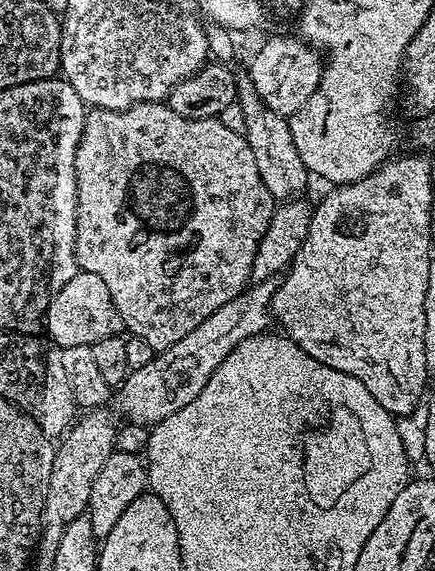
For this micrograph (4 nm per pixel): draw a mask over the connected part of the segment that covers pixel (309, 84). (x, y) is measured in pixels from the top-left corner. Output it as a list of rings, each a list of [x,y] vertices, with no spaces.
[[[301,36],[270,37],[255,51],[248,76],[262,102],[288,119],[308,103],[313,93],[318,92],[323,68],[323,54]]]

